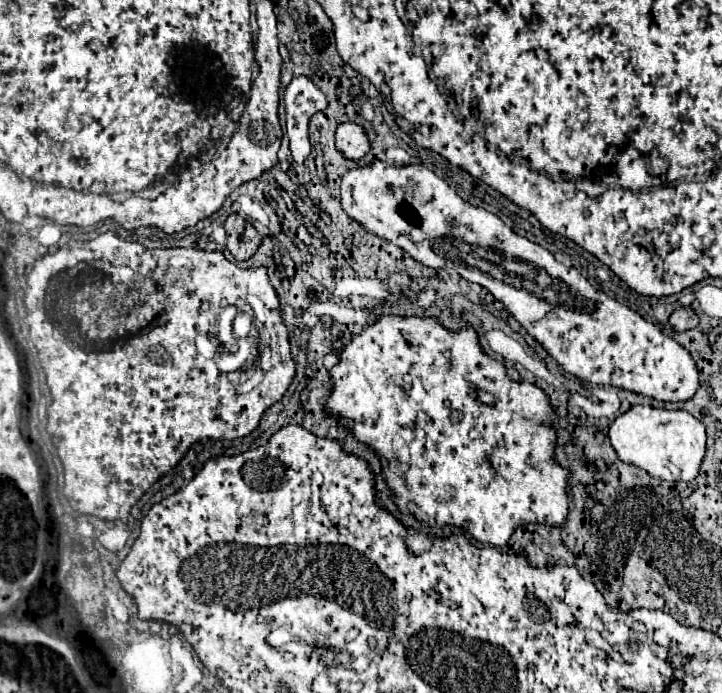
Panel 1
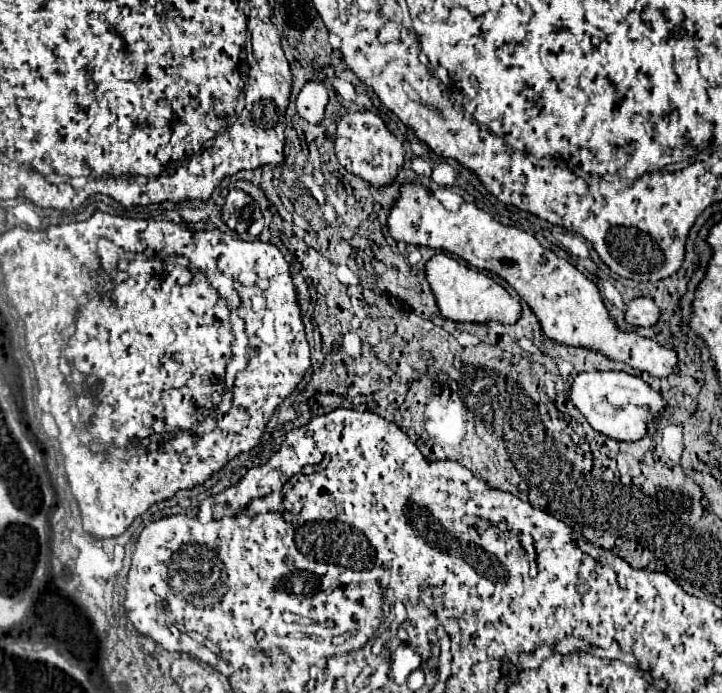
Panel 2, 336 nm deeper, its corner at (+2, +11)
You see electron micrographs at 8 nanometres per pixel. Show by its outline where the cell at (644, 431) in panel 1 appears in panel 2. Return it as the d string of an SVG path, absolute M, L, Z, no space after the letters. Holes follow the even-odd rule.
M583 371L575 375L569 389L569 399L595 431L619 441L641 439L647 431L647 423L661 415L665 407L665 399L657 391L653 391L639 377L621 371Z

